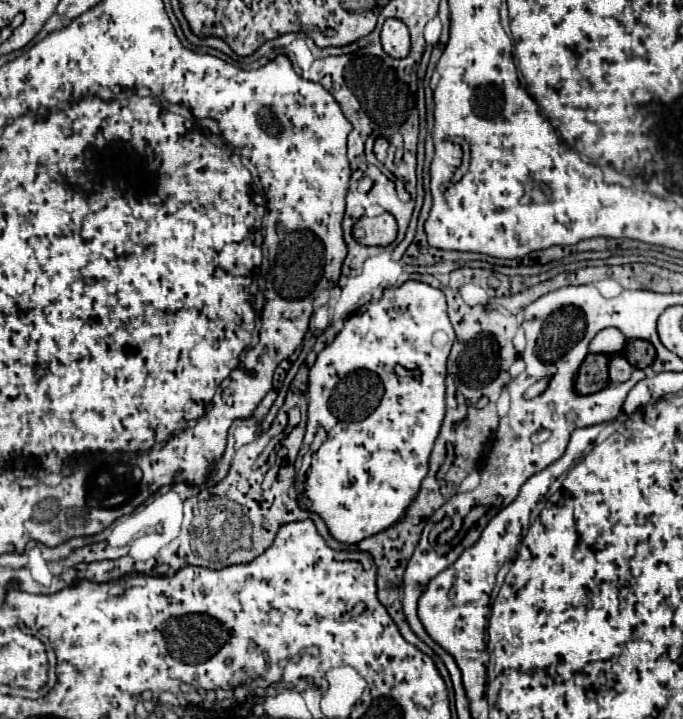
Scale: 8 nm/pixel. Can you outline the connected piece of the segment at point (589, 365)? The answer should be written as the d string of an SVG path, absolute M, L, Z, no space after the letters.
M588 355L576 377L576 389L582 395L596 393L608 385L608 357Z

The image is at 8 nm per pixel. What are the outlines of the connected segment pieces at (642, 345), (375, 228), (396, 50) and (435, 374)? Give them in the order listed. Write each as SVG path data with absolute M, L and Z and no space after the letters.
M630 341L628 347L626 347L626 357L628 361L638 367L638 369L646 369L652 365L654 357L656 357L656 351L654 351L654 345L648 343L648 341Z
M382 213L378 217L360 217L352 235L360 245L390 245L396 239L396 219L390 213Z
M386 19L382 25L380 41L390 57L406 57L410 53L410 33L400 19Z
M406 281L396 289L384 289L382 299L378 301L370 301L366 305L362 305L354 315L350 315L342 327L342 331L334 337L334 341L330 345L326 345L320 353L316 363L310 369L310 377L308 377L308 421L306 421L306 435L316 435L318 427L326 429L326 441L320 445L318 451L314 451L312 455L312 463L310 469L306 471L306 481L304 481L304 494L311 503L299 503L303 509L308 509L318 513L324 523L328 525L332 537L340 543L360 543L366 537L372 537L376 533L386 531L388 527L392 527L396 521L400 521L406 515L408 505L414 501L414 497L418 495L420 483L428 473L428 459L434 447L434 441L440 433L440 425L446 413L446 405L444 405L444 397L446 397L446 359L450 355L454 343L454 329L450 325L448 313L446 313L446 297L440 289L426 285L422 281Z

